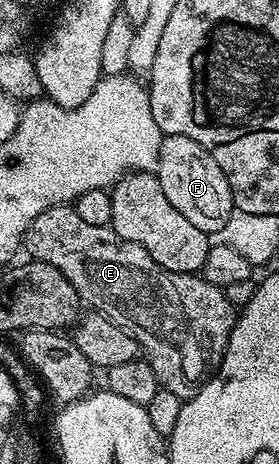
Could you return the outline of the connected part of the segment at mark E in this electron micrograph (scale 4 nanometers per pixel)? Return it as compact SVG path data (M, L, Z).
M58 204L49 210L45 210L41 214L37 214L37 218L33 218L33 222L28 226L27 232L23 236L22 247L25 249L25 252L27 248L26 255L30 257L30 259L40 260L49 266L57 266L57 270L61 270L61 274L70 282L73 286L73 290L77 290L80 301L82 301L88 309L98 312L99 315L104 316L106 320L111 320L117 326L121 326L121 330L125 330L125 334L129 334L136 340L139 344L140 353L147 359L149 366L153 366L153 374L157 374L157 382L160 388L177 394L177 398L181 398L183 401L188 400L189 397L211 377L212 372L219 367L219 363L223 357L223 351L229 342L229 334L235 325L237 309L229 302L229 298L224 289L213 286L209 282L205 282L202 275L190 274L187 272L170 272L161 266L157 266L153 262L153 258L149 258L149 254L145 254L145 250L141 250L141 246L137 246L128 240L122 240L110 226L105 228L89 226L89 222L84 222L81 217L75 213L74 207L66 204Z

